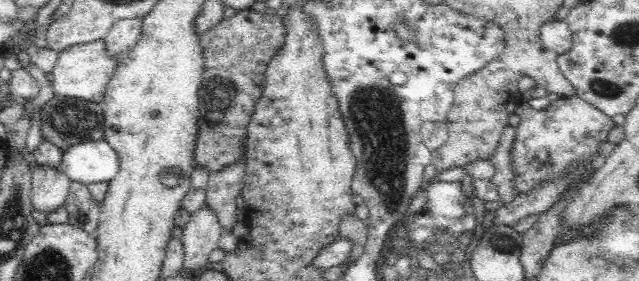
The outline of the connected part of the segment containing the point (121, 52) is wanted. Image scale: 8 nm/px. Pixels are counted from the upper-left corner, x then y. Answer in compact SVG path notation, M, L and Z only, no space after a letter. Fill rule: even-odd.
M140 17L116 21L103 37L104 44L106 44L106 54L120 61L136 46L140 34Z

